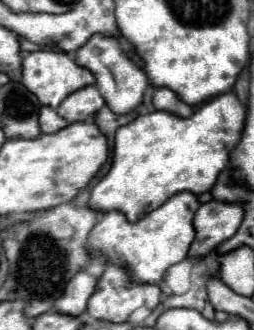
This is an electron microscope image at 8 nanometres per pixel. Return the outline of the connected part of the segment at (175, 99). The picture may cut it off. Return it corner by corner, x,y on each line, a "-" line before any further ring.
155,88
153,94
153,106
157,110
167,110
173,112
177,116
191,116
193,114
193,106
185,104
173,90
169,88

